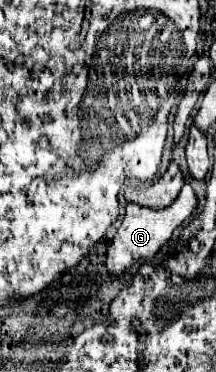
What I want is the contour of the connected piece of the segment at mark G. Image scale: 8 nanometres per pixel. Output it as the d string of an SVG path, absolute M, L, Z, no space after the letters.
M183 185L177 201L173 201L169 209L145 209L141 205L127 203L125 219L107 249L107 267L113 273L113 277L121 277L123 271L131 267L133 261L137 259L151 259L161 249L161 245L165 245L165 241L171 239L175 227L179 227L195 211L195 207L197 207L197 197L191 185Z

